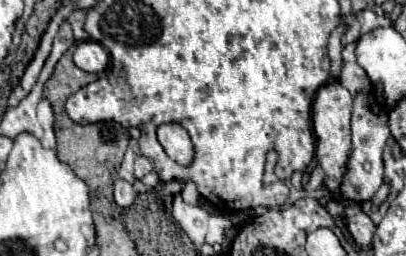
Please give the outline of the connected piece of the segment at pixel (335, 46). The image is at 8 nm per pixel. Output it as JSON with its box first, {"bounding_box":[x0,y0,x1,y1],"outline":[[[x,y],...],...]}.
{"bounding_box":[329,27,345,79],"outline":[[[337,27],[329,37],[329,59],[331,59],[331,77],[337,79],[341,73],[341,35],[345,33],[345,27]]]}

